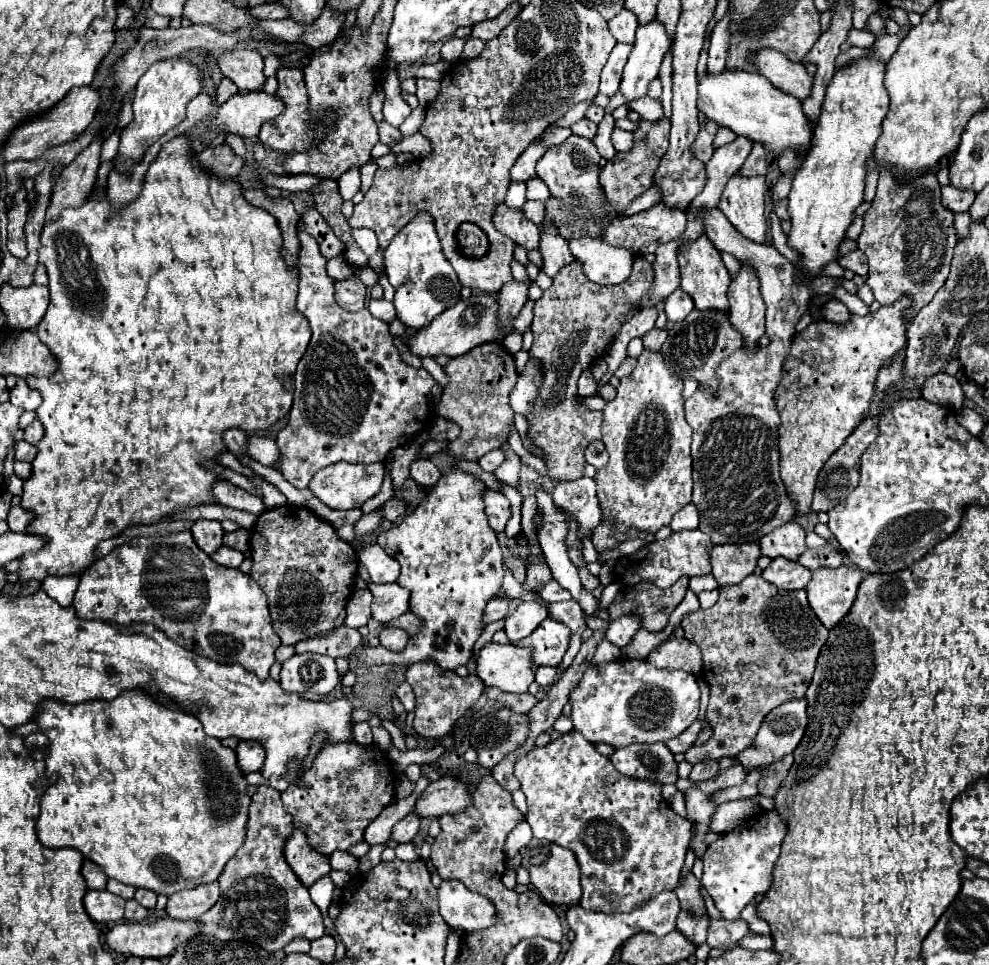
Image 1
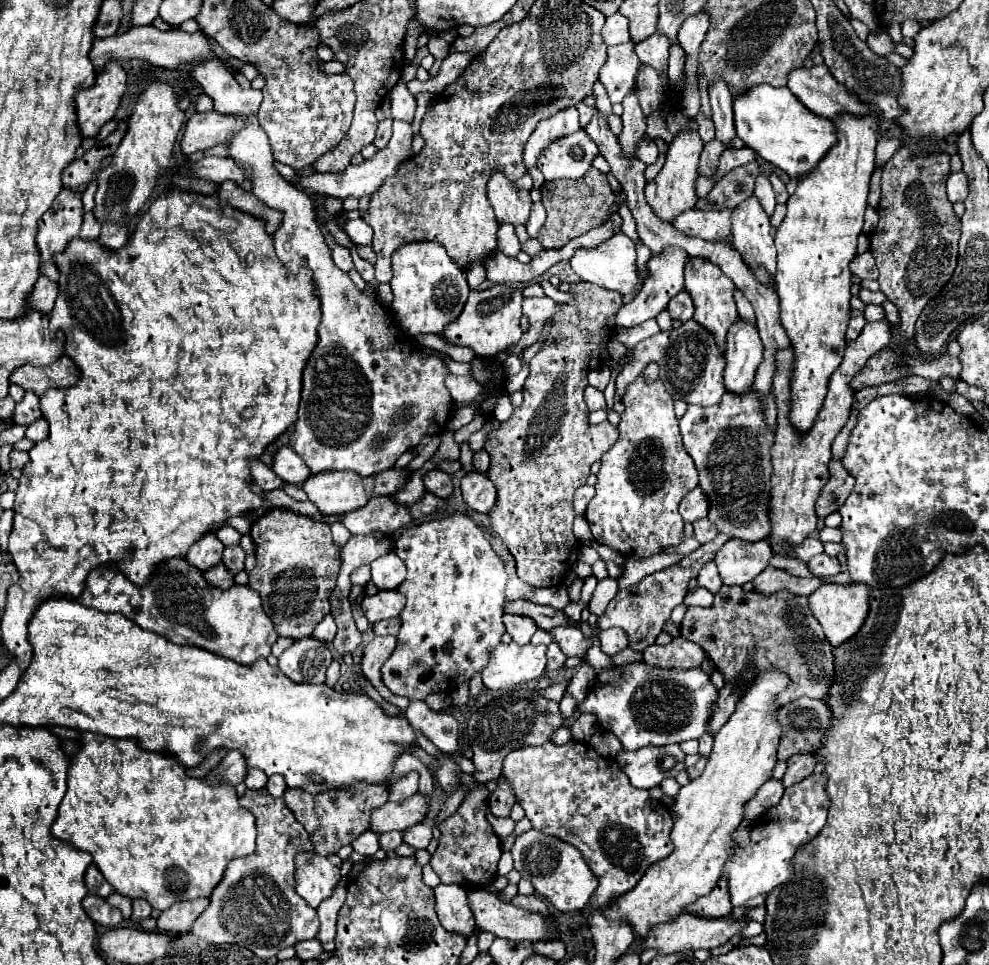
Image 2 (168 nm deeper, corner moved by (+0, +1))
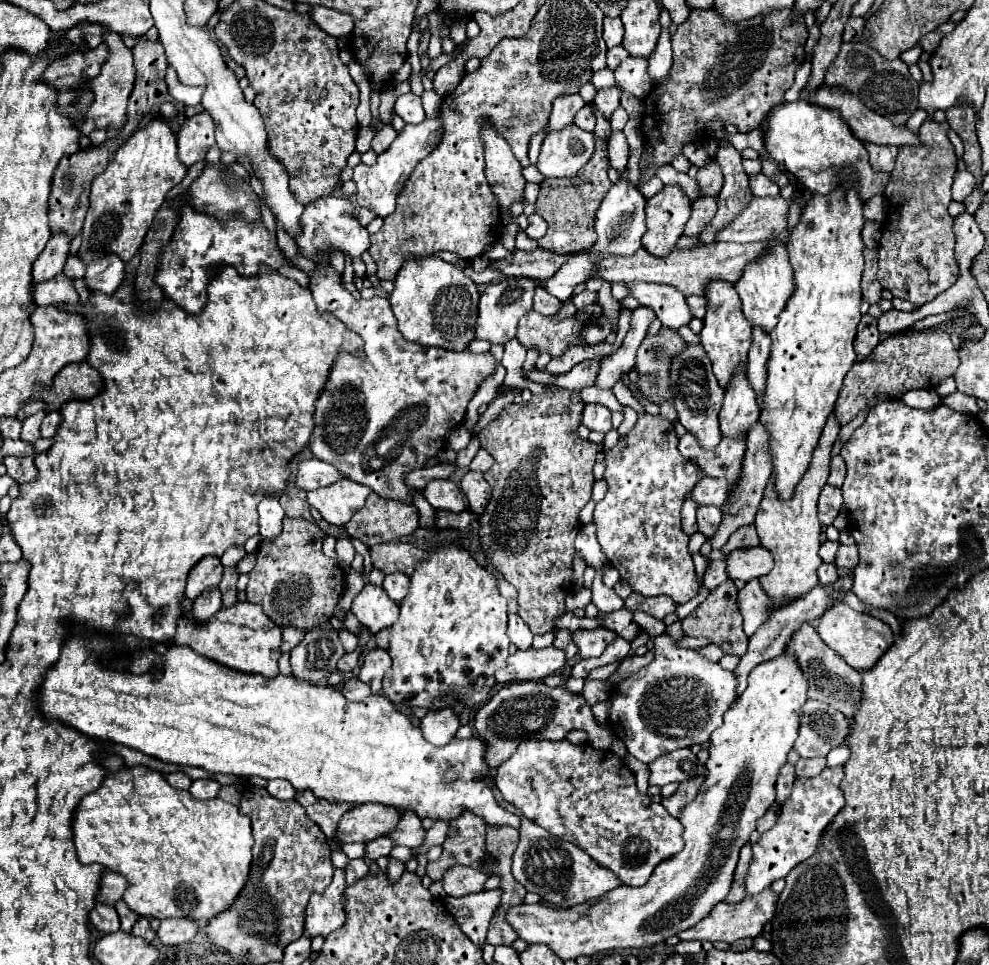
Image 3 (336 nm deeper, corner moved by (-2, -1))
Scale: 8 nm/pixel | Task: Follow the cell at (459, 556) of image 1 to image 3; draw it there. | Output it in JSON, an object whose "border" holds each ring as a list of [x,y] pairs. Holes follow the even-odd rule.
{"border":[[[441,547],[429,551],[431,559],[417,563],[409,595],[401,603],[401,615],[391,627],[389,655],[393,665],[383,677],[383,693],[397,705],[423,707],[429,711],[451,707],[459,715],[463,709],[475,709],[491,697],[491,689],[497,683],[493,673],[507,665],[507,601],[499,595],[495,577],[479,567],[467,549]]]}

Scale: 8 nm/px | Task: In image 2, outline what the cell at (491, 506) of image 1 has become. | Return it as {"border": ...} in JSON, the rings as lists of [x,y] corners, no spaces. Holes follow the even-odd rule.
{"border":[[[469,473],[461,481],[461,491],[467,505],[479,513],[489,513],[497,503],[497,487],[485,473]]]}

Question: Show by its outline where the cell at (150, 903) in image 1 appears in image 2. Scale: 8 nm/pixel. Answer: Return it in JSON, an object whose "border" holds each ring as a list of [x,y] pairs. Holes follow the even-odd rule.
{"border":[[[133,899],[133,915],[131,915],[131,921],[139,921],[147,915],[151,915],[153,907],[145,901],[145,899]]]}

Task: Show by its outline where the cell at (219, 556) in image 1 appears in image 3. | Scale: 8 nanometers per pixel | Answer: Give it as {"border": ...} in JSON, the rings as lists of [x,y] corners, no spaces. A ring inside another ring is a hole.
{"border":[[[209,589],[193,601],[191,615],[195,617],[195,621],[207,623],[221,609],[221,595],[219,593],[221,593],[219,589]]]}

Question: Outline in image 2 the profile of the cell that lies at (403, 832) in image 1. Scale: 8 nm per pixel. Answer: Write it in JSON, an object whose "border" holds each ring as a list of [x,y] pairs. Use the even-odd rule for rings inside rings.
{"border":[[[401,831],[383,833],[381,839],[379,839],[379,845],[381,845],[381,849],[385,849],[385,851],[393,851],[393,849],[397,849],[401,843],[403,843],[403,833],[401,833]]]}

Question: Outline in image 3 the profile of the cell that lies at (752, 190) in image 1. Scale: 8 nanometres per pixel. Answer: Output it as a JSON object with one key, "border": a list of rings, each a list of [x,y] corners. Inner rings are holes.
{"border":[[[769,241],[769,251],[761,259],[749,263],[739,283],[735,283],[735,291],[739,293],[743,315],[753,327],[761,327],[765,333],[771,333],[779,321],[781,311],[793,295],[793,267],[789,263],[787,249],[781,241]]]}

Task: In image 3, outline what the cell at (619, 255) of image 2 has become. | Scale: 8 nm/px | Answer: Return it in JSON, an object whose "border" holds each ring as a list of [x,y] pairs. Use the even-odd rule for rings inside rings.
{"border":[[[629,283],[631,295],[639,299],[645,307],[653,309],[661,323],[669,329],[679,329],[689,325],[693,319],[685,295],[669,285],[655,285],[655,283]]]}

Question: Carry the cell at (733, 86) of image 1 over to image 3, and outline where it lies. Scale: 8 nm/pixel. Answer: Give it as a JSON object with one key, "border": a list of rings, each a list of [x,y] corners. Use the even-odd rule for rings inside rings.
{"border":[[[809,101],[781,103],[769,113],[769,119],[763,123],[763,127],[769,157],[781,163],[813,193],[829,195],[833,189],[837,189],[843,183],[839,179],[839,171],[843,167],[851,167],[853,171],[857,171],[857,175],[849,175],[847,183],[849,187],[855,187],[859,191],[863,203],[869,201],[873,195],[883,195],[891,179],[891,173],[879,173],[871,167],[865,143],[851,133],[841,113],[833,109],[819,107]]]}

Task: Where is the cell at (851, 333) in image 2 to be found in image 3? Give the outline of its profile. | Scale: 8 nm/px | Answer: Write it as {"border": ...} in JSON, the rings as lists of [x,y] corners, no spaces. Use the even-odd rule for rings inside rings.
{"border":[[[863,315],[861,323],[857,327],[857,339],[855,339],[857,359],[869,357],[879,341],[881,341],[881,333],[877,329],[877,319],[871,315]]]}

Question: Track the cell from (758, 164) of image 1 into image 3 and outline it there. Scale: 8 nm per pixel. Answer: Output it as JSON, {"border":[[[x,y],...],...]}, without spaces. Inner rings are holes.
{"border":[[[713,197],[713,199],[695,199],[693,205],[691,205],[691,219],[685,223],[683,233],[687,237],[699,235],[701,227],[705,227],[705,223],[709,223],[715,209],[717,209],[717,197]]]}

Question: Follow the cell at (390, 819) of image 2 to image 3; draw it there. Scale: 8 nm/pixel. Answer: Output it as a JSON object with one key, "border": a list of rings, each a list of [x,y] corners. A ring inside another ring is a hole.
{"border":[[[379,803],[357,805],[349,809],[337,825],[335,839],[339,843],[367,843],[391,833],[401,815],[393,807],[381,807]]]}

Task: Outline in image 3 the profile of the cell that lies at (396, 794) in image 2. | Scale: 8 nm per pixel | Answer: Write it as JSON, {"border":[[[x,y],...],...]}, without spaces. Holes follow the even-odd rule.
{"border":[[[405,811],[399,819],[395,831],[391,831],[387,837],[393,839],[395,845],[405,845],[409,849],[417,849],[423,843],[425,829],[421,827],[421,819],[413,811]]]}

